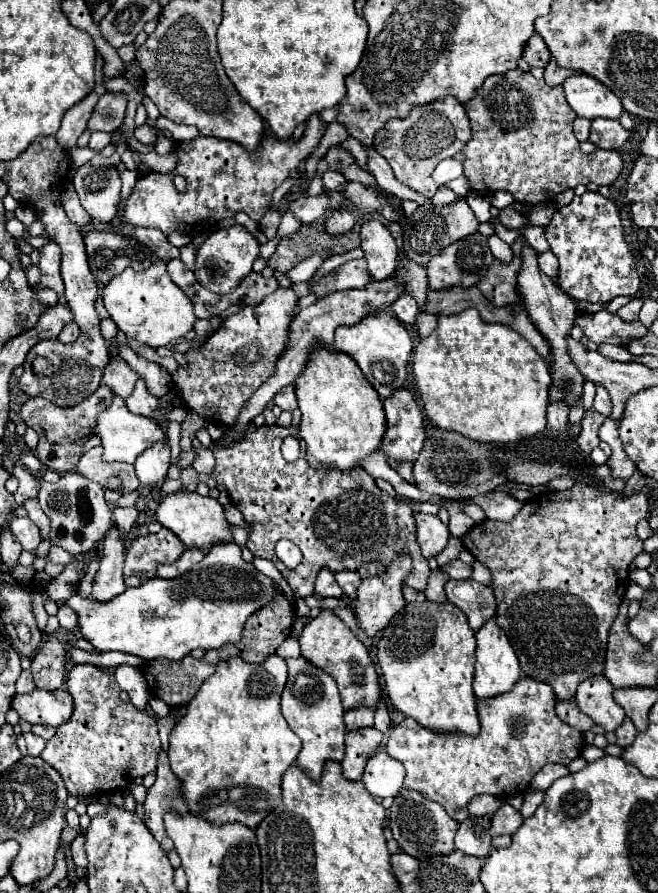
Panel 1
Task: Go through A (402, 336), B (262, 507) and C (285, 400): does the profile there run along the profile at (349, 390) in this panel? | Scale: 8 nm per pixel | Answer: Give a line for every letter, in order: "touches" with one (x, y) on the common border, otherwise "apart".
A: touches (360, 370)
B: touches (299, 420)
C: touches (295, 395)

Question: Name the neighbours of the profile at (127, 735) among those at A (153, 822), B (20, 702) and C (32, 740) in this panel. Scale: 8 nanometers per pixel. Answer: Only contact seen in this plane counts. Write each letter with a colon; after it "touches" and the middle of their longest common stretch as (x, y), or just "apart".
A: touches (157, 760)
B: touches (72, 706)
C: touches (43, 748)

